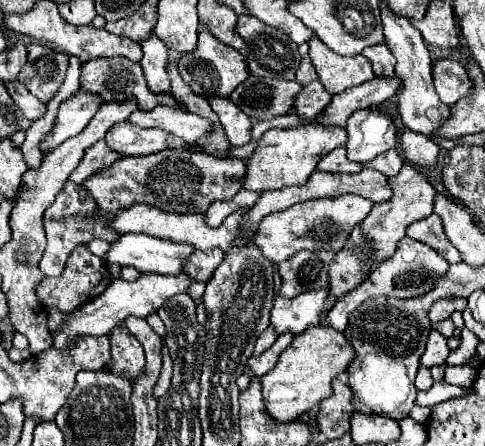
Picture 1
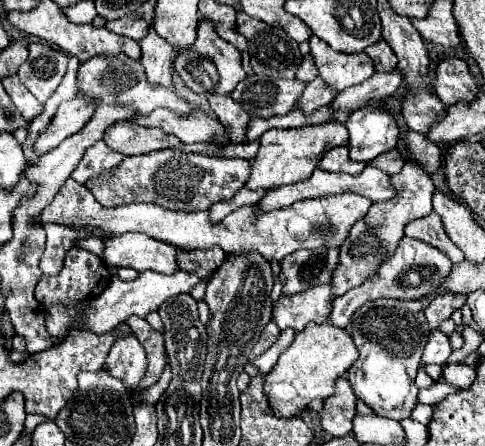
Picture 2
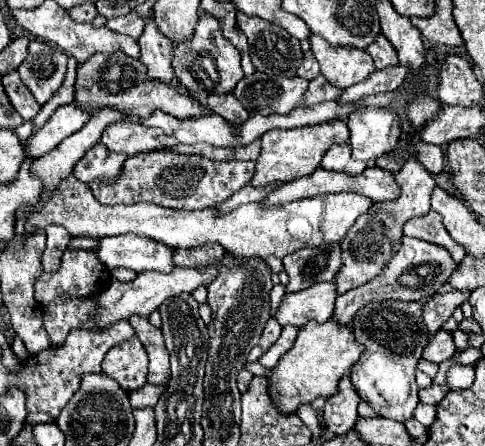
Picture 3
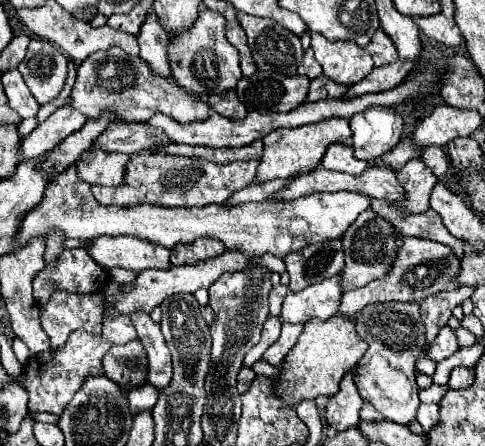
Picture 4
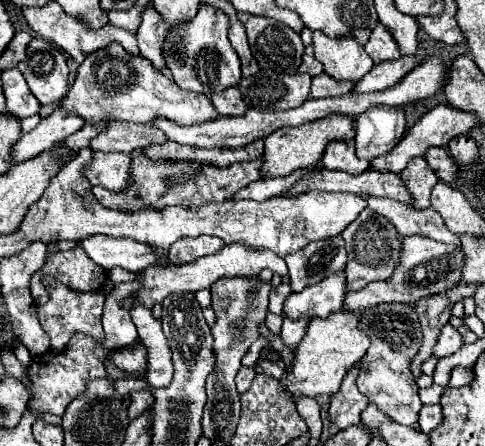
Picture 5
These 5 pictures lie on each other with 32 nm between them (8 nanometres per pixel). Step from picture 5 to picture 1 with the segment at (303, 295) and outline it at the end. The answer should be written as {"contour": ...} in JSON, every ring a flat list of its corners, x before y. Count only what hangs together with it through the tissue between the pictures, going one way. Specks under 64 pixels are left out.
{"contour":[[328,288,318,292,304,292,304,296,296,296,292,300,278,296,270,312,270,324,276,330,276,334,300,334,308,326,316,326,326,296]]}

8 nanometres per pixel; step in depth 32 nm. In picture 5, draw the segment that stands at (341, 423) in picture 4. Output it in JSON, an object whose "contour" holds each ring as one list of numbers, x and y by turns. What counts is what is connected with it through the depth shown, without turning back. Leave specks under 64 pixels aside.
{"contour":[[354,366,342,380,340,390,330,398,328,418,340,430,346,430,348,426,360,424,360,412,366,408,366,404,368,400,364,400,364,396,360,396,360,390,356,388,356,366]]}

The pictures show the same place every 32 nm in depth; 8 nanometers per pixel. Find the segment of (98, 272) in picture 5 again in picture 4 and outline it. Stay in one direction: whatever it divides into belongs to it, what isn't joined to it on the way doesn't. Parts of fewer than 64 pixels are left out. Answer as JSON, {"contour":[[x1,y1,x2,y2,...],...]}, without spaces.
{"contour":[[64,250,54,268,44,268,34,280,34,298,46,304,54,292,64,290,72,294,104,292,110,284,110,274,100,268,86,250]]}

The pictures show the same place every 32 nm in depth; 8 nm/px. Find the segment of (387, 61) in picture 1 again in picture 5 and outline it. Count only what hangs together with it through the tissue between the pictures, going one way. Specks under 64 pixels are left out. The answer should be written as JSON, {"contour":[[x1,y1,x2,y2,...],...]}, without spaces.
{"contour":[[382,24,376,26,376,30,372,32,372,38,368,40,364,48,372,56,374,64,382,64,382,62,400,58,400,52,396,48,396,42,392,40,392,34]]}

